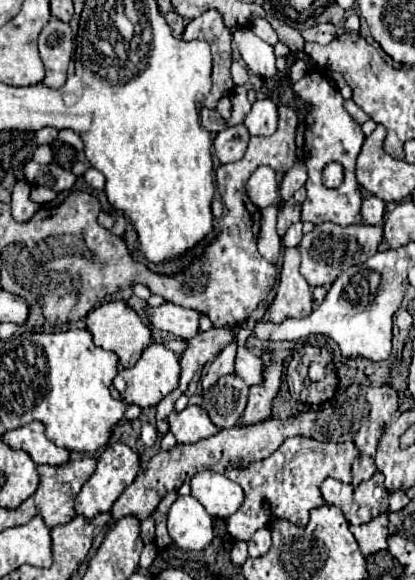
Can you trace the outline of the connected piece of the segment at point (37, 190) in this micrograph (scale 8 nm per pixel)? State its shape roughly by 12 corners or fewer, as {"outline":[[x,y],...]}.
{"outline":[[34,187],[30,199],[34,203],[50,203],[56,193],[46,187]]}

